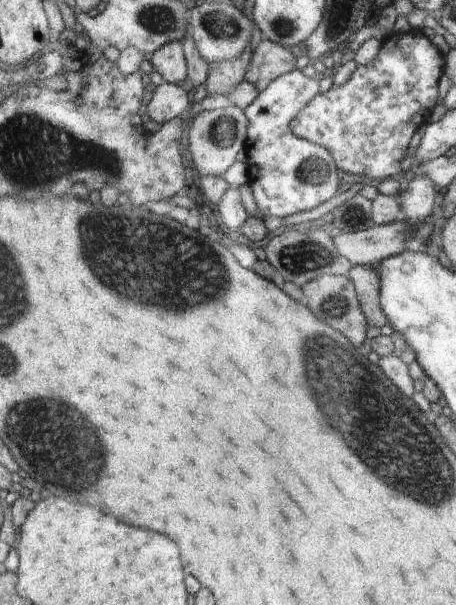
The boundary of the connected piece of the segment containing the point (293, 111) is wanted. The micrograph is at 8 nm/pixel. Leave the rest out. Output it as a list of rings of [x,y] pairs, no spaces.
[[[294,70],[289,74],[276,78],[245,110],[248,120],[247,142],[245,151],[248,155],[248,183],[253,191],[258,213],[262,218],[274,215],[286,218],[296,215],[296,212],[304,213],[315,209],[318,204],[330,200],[338,192],[338,172],[336,172],[335,160],[326,147],[318,143],[300,137],[292,130],[292,122],[300,118],[300,114],[306,110],[319,94],[319,80],[304,76],[300,70]]]

